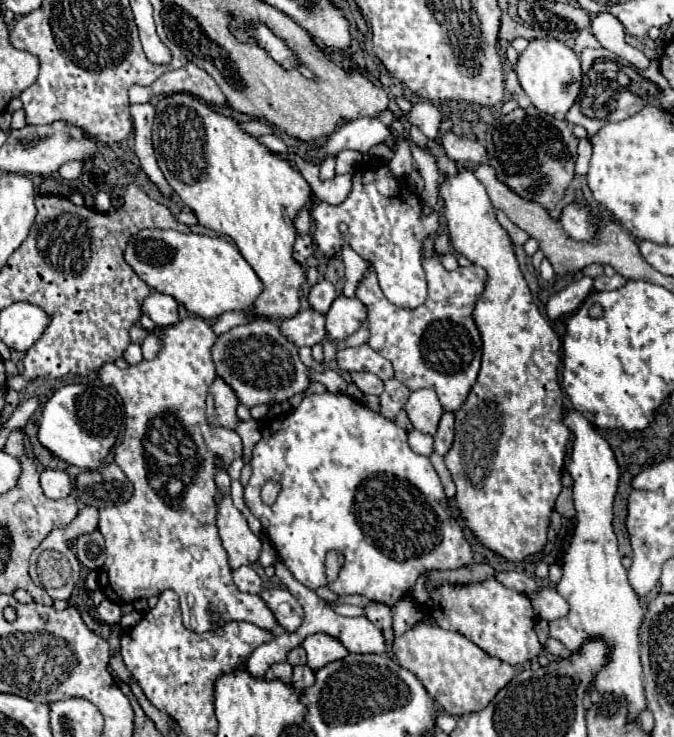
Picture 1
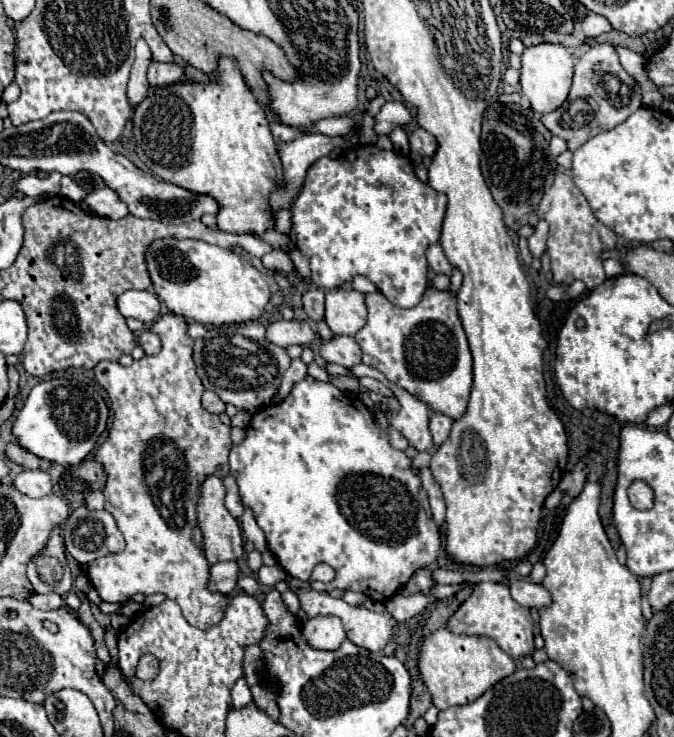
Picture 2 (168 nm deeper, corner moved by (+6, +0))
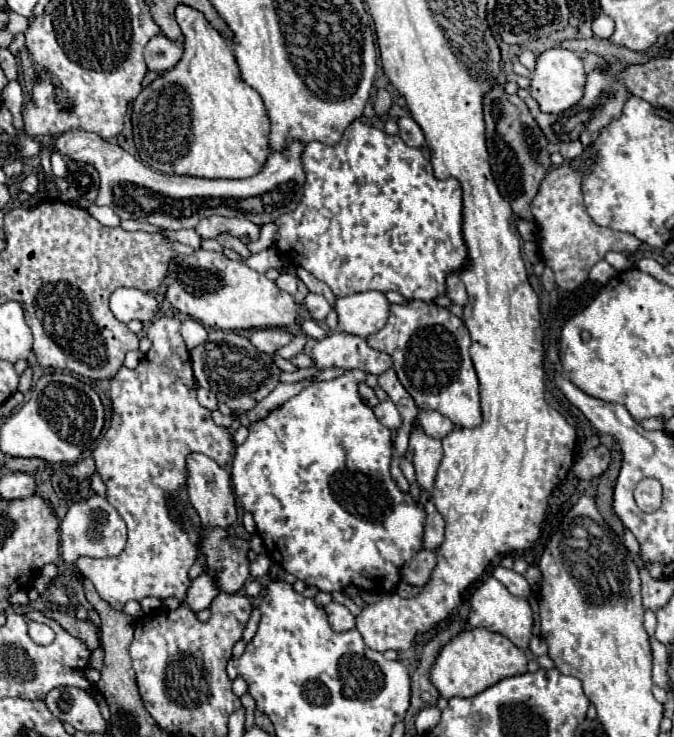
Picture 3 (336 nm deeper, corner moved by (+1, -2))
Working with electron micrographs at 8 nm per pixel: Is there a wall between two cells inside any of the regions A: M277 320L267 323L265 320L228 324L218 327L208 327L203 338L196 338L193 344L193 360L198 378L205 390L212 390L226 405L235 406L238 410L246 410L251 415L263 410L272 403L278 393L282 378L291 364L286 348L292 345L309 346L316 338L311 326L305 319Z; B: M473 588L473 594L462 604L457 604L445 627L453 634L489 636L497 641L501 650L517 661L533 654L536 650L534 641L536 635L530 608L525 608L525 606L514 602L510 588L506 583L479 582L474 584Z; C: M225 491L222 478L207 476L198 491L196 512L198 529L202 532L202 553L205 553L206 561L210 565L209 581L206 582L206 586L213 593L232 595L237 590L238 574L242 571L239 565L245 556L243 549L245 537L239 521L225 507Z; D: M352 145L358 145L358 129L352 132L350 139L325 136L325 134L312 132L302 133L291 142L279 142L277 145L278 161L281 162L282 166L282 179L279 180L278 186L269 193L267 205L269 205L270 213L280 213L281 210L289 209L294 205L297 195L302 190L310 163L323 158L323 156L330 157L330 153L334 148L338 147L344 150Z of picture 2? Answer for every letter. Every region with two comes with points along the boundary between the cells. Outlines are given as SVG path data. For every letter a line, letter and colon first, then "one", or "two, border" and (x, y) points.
A: two, border (266, 324), (264, 339), (285, 349)
B: one
C: two, border (239, 562), (237, 560), (223, 560), (210, 565)
D: one

